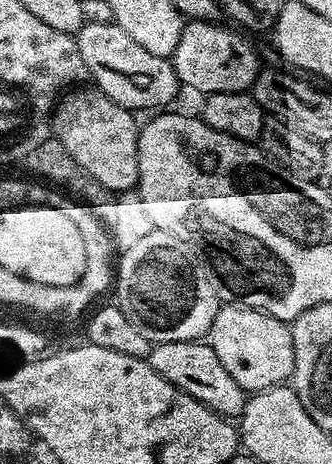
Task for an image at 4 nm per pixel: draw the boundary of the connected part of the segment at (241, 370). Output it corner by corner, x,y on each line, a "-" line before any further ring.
239,304
220,306
216,309
216,317
212,323
210,343
214,354
218,354
218,362
226,366
226,374
242,386
245,393
261,392
267,388
278,388
287,385
292,379
294,370
294,338
291,327
285,321
274,318
265,312
253,308
241,308

